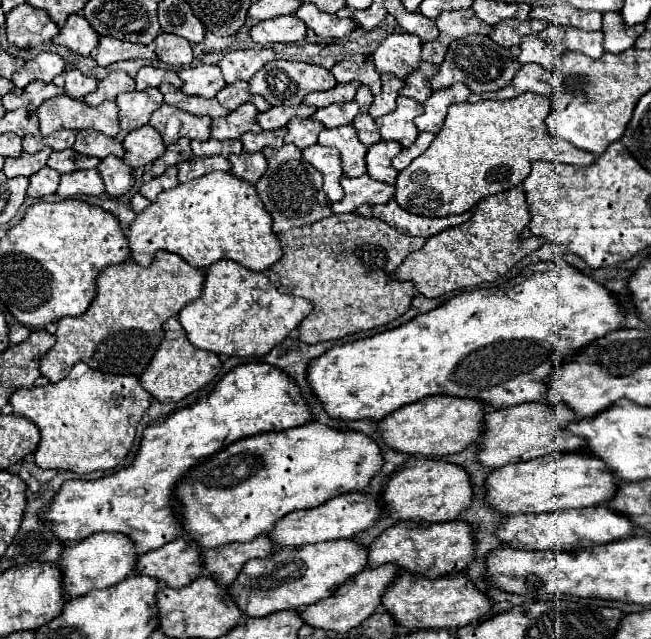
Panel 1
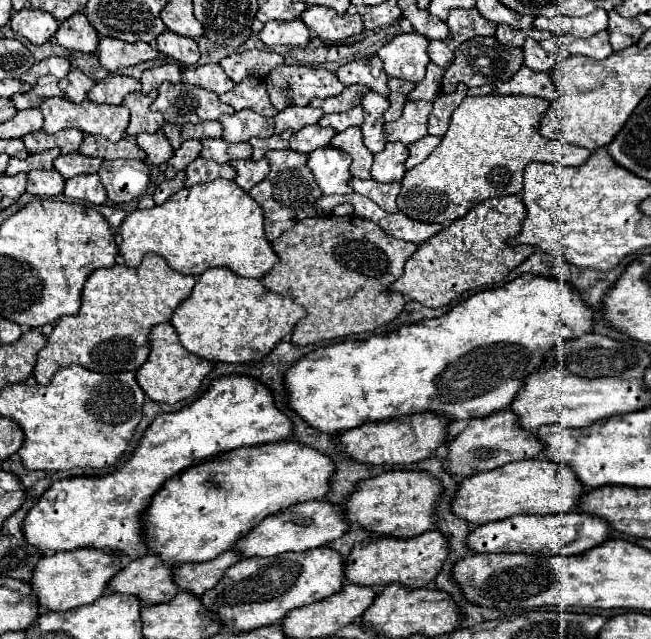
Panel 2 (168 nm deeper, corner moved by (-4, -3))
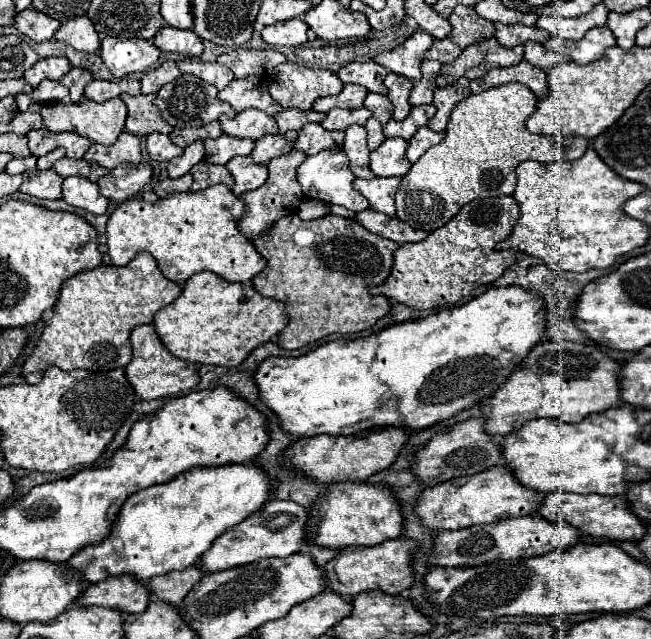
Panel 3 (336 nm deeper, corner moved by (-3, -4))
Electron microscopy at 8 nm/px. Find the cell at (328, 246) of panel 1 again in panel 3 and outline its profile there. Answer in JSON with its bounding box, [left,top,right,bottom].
[250,214,398,348]

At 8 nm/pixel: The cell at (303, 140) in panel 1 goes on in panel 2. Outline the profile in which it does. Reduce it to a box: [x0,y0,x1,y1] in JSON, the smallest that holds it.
[291,125,337,153]

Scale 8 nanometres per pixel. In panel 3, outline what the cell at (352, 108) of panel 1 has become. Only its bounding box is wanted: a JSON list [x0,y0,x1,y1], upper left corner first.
[322,108,370,130]

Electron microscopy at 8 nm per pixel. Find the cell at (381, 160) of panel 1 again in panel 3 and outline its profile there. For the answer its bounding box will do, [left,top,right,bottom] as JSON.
[370,138,410,176]

